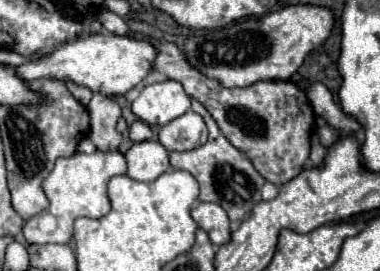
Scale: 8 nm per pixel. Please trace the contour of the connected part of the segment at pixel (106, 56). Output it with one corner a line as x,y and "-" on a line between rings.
98,33
64,43
62,47
54,49
48,55
42,55
40,59
18,65
16,75
24,81
44,77
44,79
58,79
64,83
70,81
104,95
124,95
146,79
152,61
154,61
154,47
150,47
150,43
110,33

